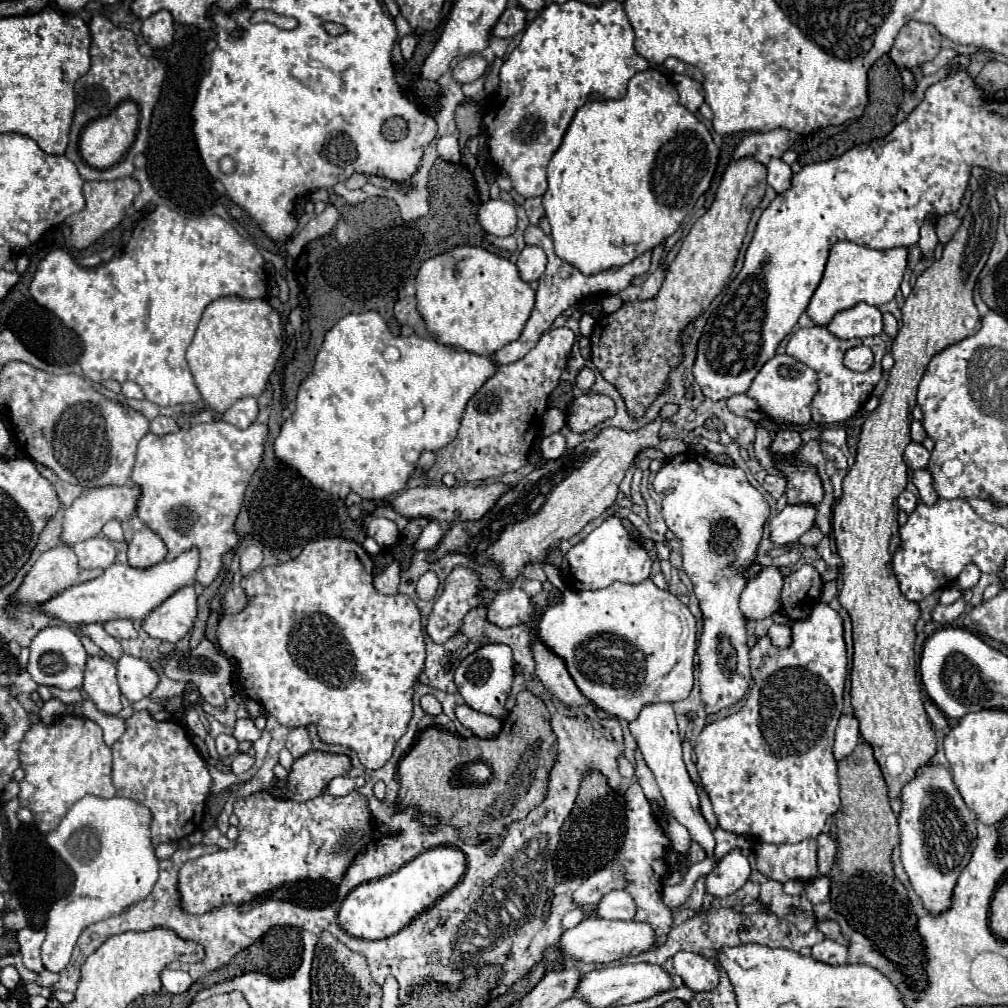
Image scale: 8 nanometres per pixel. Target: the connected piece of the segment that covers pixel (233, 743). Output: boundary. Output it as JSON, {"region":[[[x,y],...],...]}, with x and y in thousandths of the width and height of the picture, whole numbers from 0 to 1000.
{"region":[[[216,729],[214,731],[214,743],[218,751],[228,751],[236,747],[236,735],[230,729]]]}

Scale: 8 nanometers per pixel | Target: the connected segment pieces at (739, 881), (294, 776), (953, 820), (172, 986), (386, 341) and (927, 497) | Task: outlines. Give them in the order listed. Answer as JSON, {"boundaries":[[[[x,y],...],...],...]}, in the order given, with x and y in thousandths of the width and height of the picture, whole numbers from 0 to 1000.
{"boundaries":[[[[724,844],[700,870],[700,884],[708,890],[726,888],[744,872],[744,854],[734,844]]],[[[308,745],[292,755],[286,769],[286,779],[290,793],[306,795],[319,789],[331,771],[343,769],[347,763],[347,753],[343,749],[325,749],[317,745]]],[[[919,759],[895,783],[895,805],[891,809],[895,858],[903,870],[903,878],[913,888],[917,900],[925,908],[944,900],[944,880],[952,864],[960,858],[968,840],[968,818],[964,805],[952,791],[940,763]]],[[[163,961],[159,971],[161,971],[161,981],[171,987],[187,983],[187,979],[192,975],[185,963],[171,963],[171,961]]],[[[373,309],[347,311],[323,330],[313,352],[312,370],[300,378],[294,394],[294,408],[282,418],[272,438],[272,449],[315,485],[337,493],[351,487],[363,495],[381,495],[401,485],[421,445],[435,447],[452,434],[464,396],[492,370],[492,366],[494,364],[484,354],[456,344],[438,342],[415,332],[393,334]]],[[[909,465],[905,469],[905,479],[909,481],[915,499],[919,499],[919,501],[927,501],[929,499],[931,491],[927,487],[927,475],[925,475],[925,469],[921,465]]]]}

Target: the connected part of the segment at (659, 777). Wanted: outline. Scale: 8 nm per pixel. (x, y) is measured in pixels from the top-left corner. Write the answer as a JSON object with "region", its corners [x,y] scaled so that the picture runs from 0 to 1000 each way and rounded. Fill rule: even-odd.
{"region":[[[665,697],[639,699],[633,713],[627,715],[623,719],[623,723],[625,723],[627,731],[631,733],[633,743],[637,745],[639,755],[641,755],[643,763],[647,765],[647,769],[649,769],[649,773],[651,773],[657,789],[659,789],[663,805],[673,813],[673,816],[677,816],[685,824],[687,832],[696,838],[696,842],[702,846],[702,850],[706,850],[708,828],[706,828],[704,818],[696,811],[690,781],[685,775],[685,769],[683,769],[681,759],[677,755],[677,741],[675,741],[677,735],[675,735],[675,729],[673,729],[673,717],[671,717],[671,707],[669,707],[667,699]]]}

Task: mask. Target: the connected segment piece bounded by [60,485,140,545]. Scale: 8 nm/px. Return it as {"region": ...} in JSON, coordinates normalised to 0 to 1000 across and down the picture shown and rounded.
{"region":[[[131,481],[87,485],[87,487],[85,487],[83,491],[79,491],[69,503],[65,503],[60,537],[62,537],[63,541],[75,541],[75,539],[79,539],[79,537],[83,537],[83,535],[95,533],[105,517],[109,517],[109,515],[123,517],[123,515],[131,513],[133,507],[135,507],[135,495],[137,495],[137,491],[139,491],[137,483],[131,483]]]}

